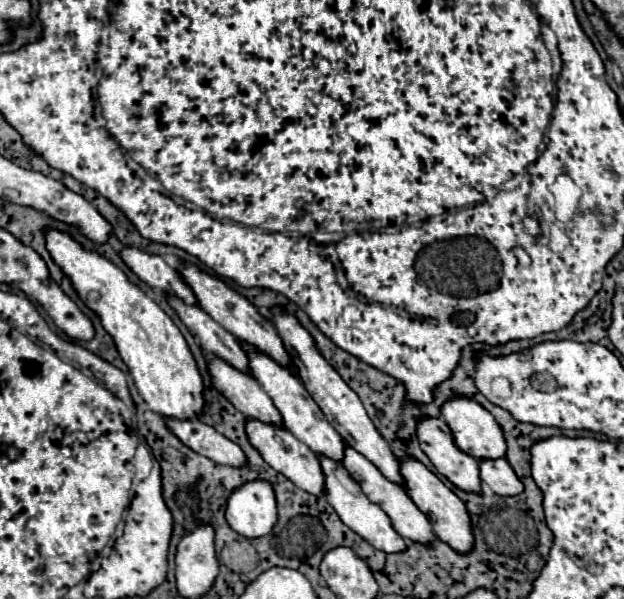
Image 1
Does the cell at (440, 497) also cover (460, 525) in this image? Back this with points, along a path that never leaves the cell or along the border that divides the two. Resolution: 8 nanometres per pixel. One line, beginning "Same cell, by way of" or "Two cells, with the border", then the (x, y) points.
Same cell, by way of (448, 511)

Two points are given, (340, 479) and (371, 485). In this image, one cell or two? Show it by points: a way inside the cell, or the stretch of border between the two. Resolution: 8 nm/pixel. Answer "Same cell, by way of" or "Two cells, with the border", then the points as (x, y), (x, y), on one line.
Two cells, with the border (343, 462), (346, 471), (360, 485), (364, 495), (386, 512), (396, 533), (409, 542)

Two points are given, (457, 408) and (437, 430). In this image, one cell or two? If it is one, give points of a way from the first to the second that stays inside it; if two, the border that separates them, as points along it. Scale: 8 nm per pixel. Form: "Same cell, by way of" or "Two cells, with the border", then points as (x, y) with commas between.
Two cells, with the border (441, 418), (450, 427), (450, 431), (452, 431), (454, 436), (454, 443), (456, 443), (458, 449), (466, 453), (466, 455), (479, 460)

